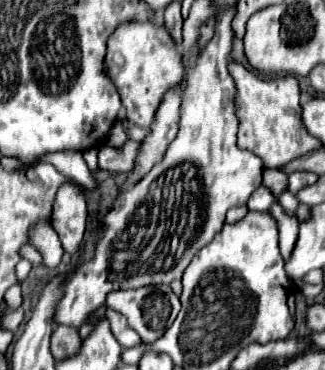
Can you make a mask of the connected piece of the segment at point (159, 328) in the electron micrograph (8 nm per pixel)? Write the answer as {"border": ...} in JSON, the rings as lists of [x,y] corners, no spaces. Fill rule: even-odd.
{"border":[[[145,285],[139,289],[119,289],[115,297],[107,297],[107,307],[123,313],[143,343],[157,341],[169,323],[175,321],[181,303],[179,297],[167,287],[159,287],[155,293],[153,285]],[[171,305],[171,315],[163,317],[163,309]]]}

